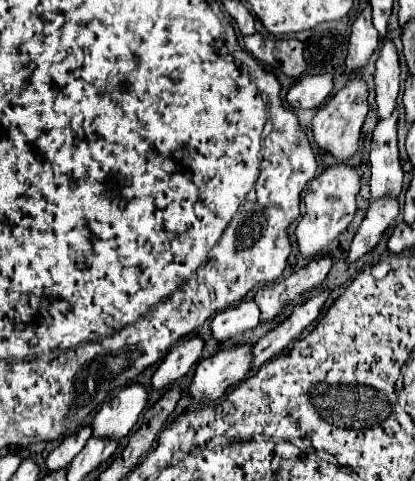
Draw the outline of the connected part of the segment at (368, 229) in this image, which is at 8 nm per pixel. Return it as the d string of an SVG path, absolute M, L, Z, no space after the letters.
M389 198L373 200L373 204L367 210L365 220L361 222L361 226L359 226L355 238L353 238L347 262L353 264L353 262L361 260L365 254L373 252L379 246L385 230L397 218L397 214L399 214L397 200L389 200Z

